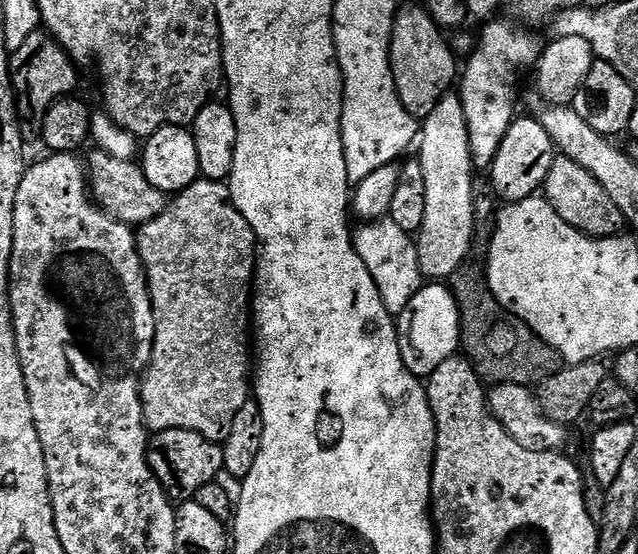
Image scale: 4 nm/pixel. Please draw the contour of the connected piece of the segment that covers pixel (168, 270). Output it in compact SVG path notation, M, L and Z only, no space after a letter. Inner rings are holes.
M202 177L186 190L177 192L169 206L159 210L155 219L141 224L136 238L138 256L142 258L142 266L146 268L150 300L154 302L154 358L150 360L148 374L141 380L142 418L147 428L154 433L168 429L188 429L221 444L228 437L228 429L232 429L232 417L240 413L240 409L252 395L252 363L251 360L250 363L246 360L246 326L249 328L252 323L252 284L256 270L254 231L235 209L230 199L229 186L225 182Z

